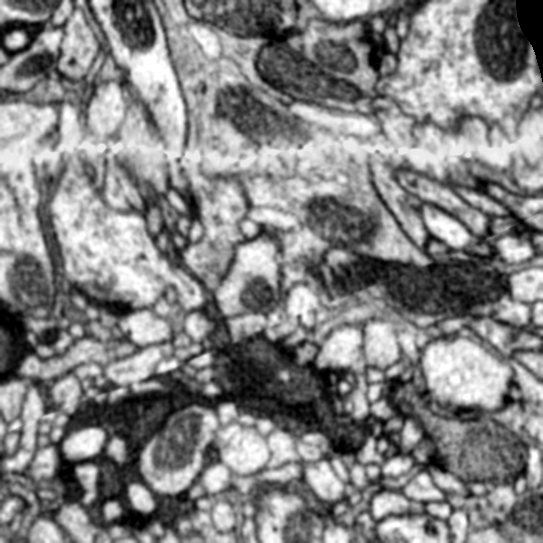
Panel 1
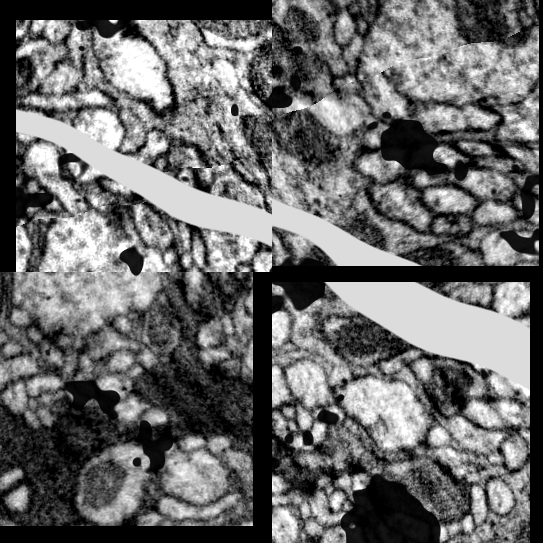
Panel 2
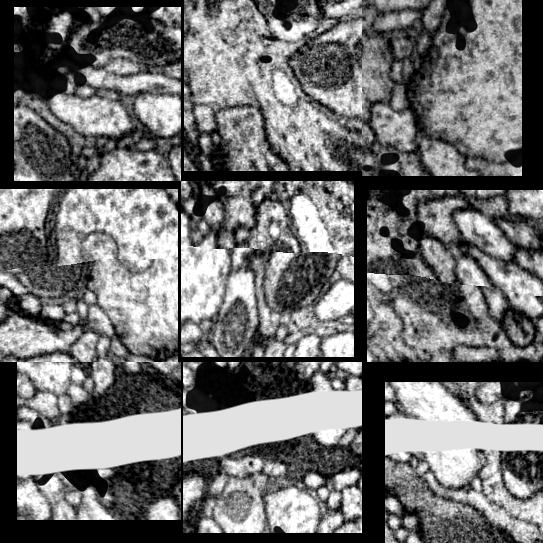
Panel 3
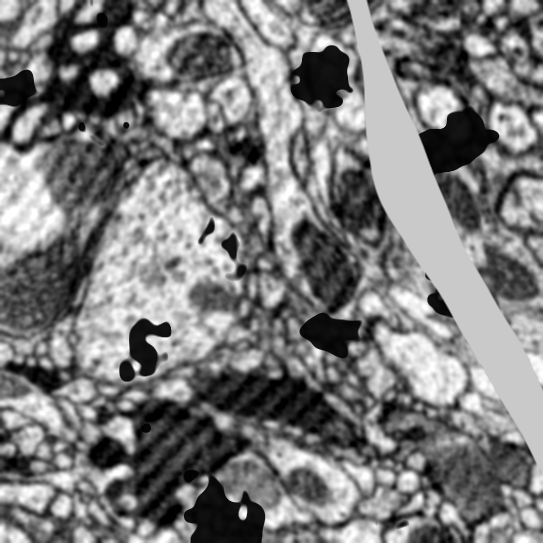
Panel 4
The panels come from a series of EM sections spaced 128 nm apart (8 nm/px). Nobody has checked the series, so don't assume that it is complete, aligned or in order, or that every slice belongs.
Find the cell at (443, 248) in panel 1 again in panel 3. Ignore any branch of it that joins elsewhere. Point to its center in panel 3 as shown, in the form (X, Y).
(522, 330)

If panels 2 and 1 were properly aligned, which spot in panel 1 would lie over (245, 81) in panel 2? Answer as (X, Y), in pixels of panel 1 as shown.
(233, 63)

